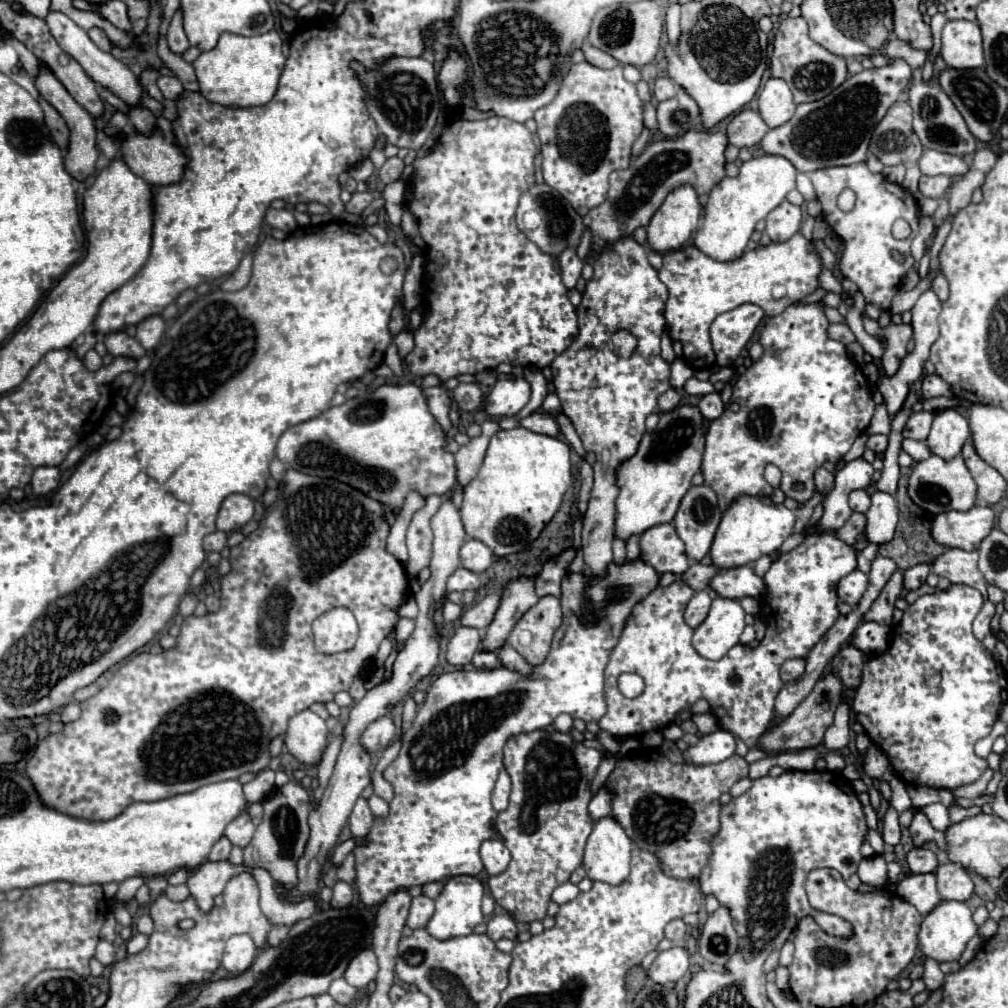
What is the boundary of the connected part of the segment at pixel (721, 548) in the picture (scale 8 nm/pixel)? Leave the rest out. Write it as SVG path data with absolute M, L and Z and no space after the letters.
M742 494L734 500L734 504L724 512L722 522L718 526L714 544L710 548L712 562L718 568L736 568L748 562L756 562L760 556L772 554L782 546L782 542L792 534L794 528L794 512L784 504L774 504L768 496L750 496Z

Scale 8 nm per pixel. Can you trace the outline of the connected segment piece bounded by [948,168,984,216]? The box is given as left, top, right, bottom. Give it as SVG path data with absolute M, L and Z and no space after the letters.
M970 168L968 174L964 174L958 182L952 184L950 188L950 214L958 214L964 206L970 204L970 198L972 198L972 190L982 186L984 182L984 172L980 168Z

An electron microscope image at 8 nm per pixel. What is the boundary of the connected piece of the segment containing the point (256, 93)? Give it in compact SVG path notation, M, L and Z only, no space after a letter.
M270 30L250 38L224 32L216 48L202 52L196 62L192 62L192 66L196 70L200 92L206 100L226 108L252 108L272 100L284 62L286 58L282 54L282 38L276 30Z

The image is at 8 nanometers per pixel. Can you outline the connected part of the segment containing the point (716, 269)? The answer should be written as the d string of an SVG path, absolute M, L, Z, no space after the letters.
M796 232L788 242L748 250L734 262L716 262L702 254L696 246L666 252L662 258L664 264L658 270L658 276L670 292L664 312L668 336L670 340L678 340L682 344L684 362L694 370L714 366L708 328L718 314L750 302L760 306L766 316L778 316L790 304L802 300L818 288L818 274L822 270L818 252L800 232Z

